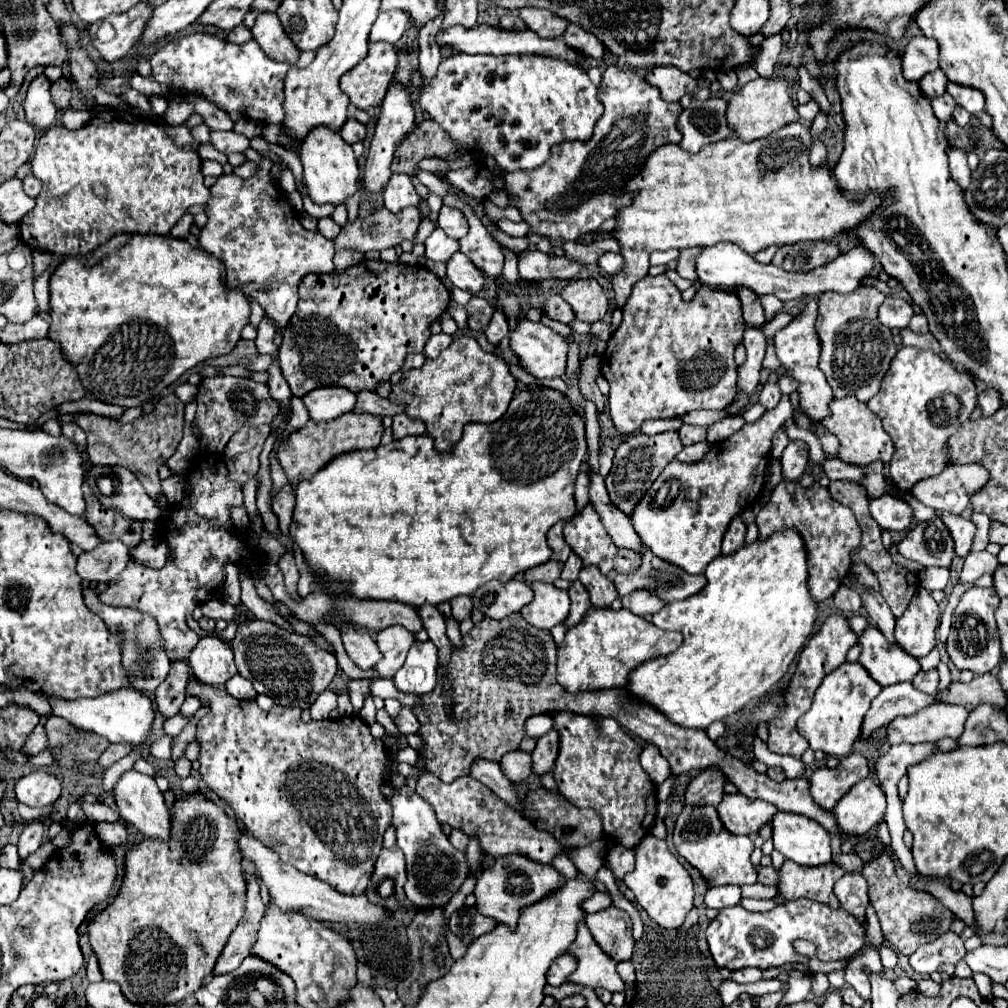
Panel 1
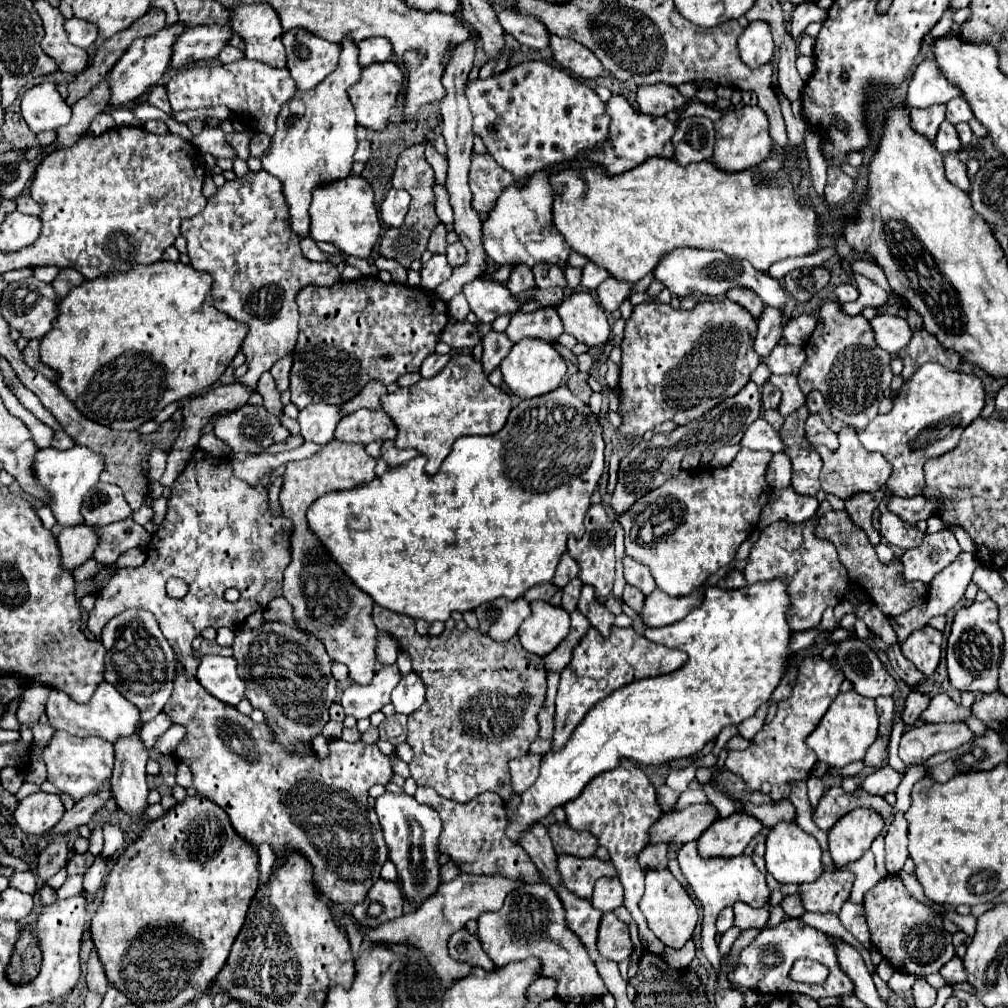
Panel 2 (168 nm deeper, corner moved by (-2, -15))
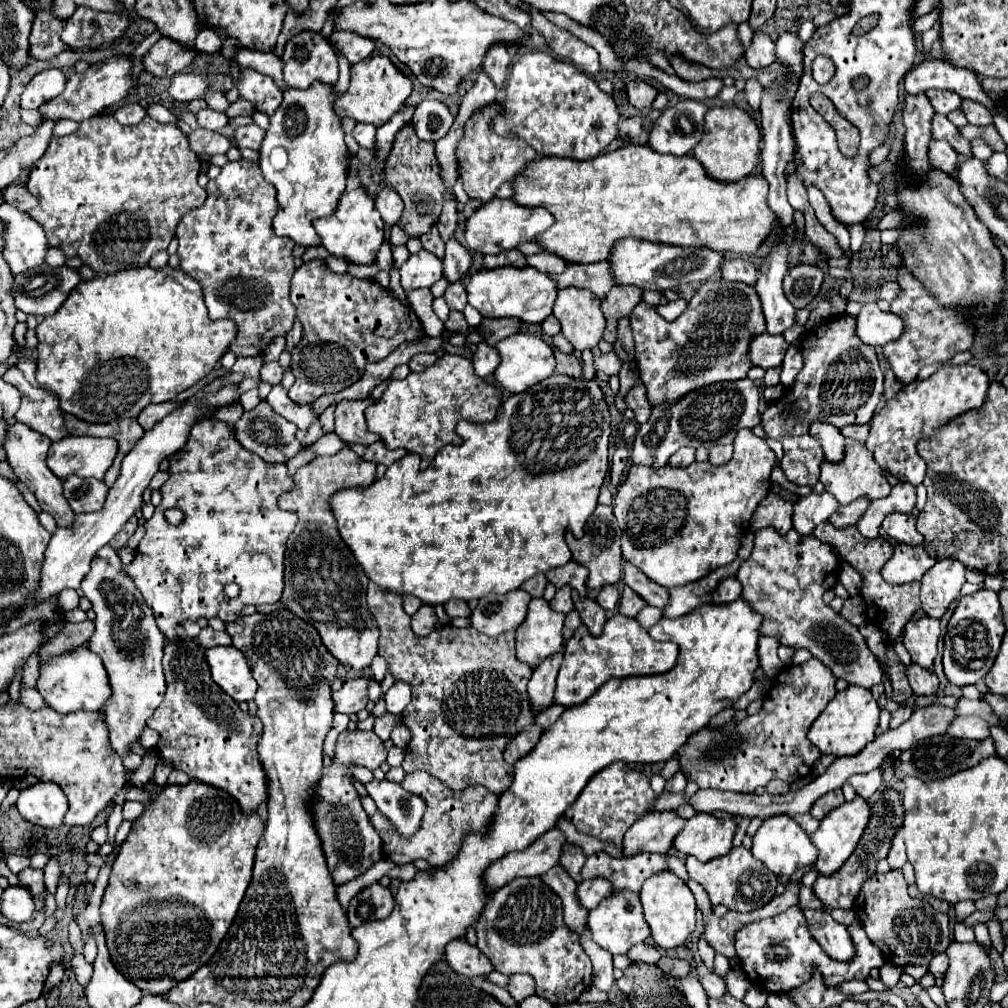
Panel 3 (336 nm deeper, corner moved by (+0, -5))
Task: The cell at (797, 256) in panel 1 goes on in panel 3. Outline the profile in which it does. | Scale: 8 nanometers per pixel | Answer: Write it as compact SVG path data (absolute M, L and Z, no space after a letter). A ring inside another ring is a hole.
M795 265L783 279L783 291L795 309L811 303L823 283L823 271L817 265Z

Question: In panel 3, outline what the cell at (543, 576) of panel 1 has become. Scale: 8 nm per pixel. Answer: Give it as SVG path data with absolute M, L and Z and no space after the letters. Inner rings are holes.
M539 573L539 575L531 577L529 581L525 581L525 583L521 585L521 589L525 589L531 597L543 597L545 585L547 585L547 577L545 577L543 573Z

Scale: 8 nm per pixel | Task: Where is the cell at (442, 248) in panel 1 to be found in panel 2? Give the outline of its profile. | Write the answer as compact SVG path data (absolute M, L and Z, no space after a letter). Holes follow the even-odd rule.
M433 255L427 263L423 263L421 267L421 285L429 291L433 291L437 285L441 285L443 281L447 281L451 277L453 269L447 263L445 255Z

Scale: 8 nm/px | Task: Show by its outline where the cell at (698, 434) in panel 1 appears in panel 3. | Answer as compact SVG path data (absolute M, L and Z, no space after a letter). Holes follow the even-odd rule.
M679 449L669 459L669 465L673 465L673 467L685 467L685 465L691 465L693 461L695 461L695 449Z

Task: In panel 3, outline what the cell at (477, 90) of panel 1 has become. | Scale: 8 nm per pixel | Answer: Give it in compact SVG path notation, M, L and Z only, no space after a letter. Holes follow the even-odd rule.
M525 53L517 63L511 65L509 79L505 85L505 101L501 103L501 115L493 117L491 129L499 137L517 137L533 147L541 157L571 157L577 161L593 159L617 137L619 109L611 95L603 93L597 83L581 69L559 61L547 53Z

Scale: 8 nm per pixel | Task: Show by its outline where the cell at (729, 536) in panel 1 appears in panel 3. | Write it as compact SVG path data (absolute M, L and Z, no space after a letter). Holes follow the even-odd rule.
M727 577L725 581L721 581L721 585L717 585L717 589L713 591L713 603L729 603L735 601L741 595L741 583L737 581L737 577Z

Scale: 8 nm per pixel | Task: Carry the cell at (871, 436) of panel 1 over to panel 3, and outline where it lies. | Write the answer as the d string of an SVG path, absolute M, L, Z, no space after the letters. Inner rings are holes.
M847 439L845 457L839 463L823 461L819 481L825 485L825 491L829 491L839 501L839 505L847 505L847 503L851 503L853 499L857 499L861 495L865 495L869 499L887 497L889 491L891 491L891 485L887 483L887 479L883 475L883 469L877 465L873 453L869 453L869 449L863 443L853 441L853 439Z

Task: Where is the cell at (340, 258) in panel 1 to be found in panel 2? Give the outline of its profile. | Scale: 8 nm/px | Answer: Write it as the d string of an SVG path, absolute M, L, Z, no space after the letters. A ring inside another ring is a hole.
M379 256L374 260L374 264L379 271L386 270L390 272L395 283L407 285L407 269L397 261Z

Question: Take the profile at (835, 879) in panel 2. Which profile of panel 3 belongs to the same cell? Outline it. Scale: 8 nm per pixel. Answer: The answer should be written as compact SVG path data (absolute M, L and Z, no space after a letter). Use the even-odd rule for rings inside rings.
M885 789L881 795L877 795L875 799L869 799L869 805L871 805L871 819L869 819L869 825L855 849L855 853L845 861L845 865L835 871L833 875L819 875L815 885L813 885L813 891L817 893L817 897L821 899L823 905L827 907L851 907L855 897L859 895L861 891L861 885L865 883L867 877L871 877L875 873L875 863L883 857L887 857L889 853L889 843L891 843L891 837L895 833L895 829L901 825L903 821L903 803L901 803L901 793L897 791L891 791L891 789Z

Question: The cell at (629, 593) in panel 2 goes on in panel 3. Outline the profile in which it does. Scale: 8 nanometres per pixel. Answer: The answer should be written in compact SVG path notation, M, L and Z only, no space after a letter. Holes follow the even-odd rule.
M623 587L623 595L621 595L621 603L619 603L619 613L635 617L643 607L645 607L645 601L641 601L641 597L637 597L629 587Z

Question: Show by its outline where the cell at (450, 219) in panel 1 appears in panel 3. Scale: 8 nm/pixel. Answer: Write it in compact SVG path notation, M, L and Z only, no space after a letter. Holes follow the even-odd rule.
M451 237L447 241L445 257L443 257L443 273L449 279L449 283L461 281L471 267L471 253L455 239Z

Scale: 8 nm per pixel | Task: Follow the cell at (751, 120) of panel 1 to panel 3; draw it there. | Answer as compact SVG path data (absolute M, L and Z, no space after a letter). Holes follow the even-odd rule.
M713 107L707 111L705 115L705 131L703 131L703 139L701 143L693 149L695 159L701 161L701 165L705 167L705 171L711 177L717 177L719 181L739 181L743 179L747 173L753 173L755 167L761 161L761 129L755 121L755 117L751 113L747 113L745 109L739 107Z

